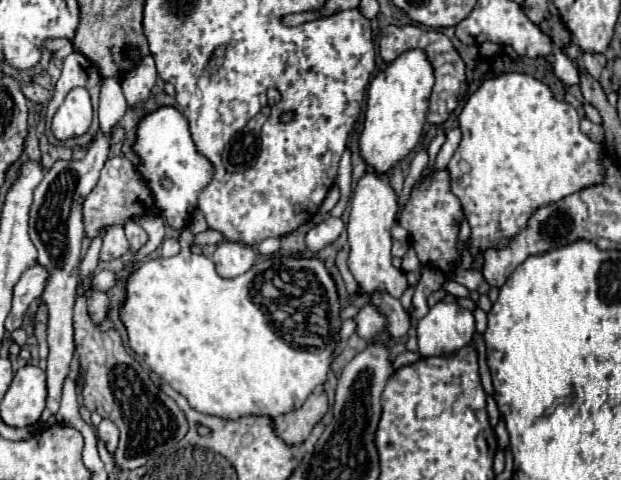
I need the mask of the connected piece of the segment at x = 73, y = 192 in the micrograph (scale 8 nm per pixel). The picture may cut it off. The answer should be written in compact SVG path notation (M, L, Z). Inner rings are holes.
M102 78L100 90L100 132L90 144L86 156L82 160L60 160L46 174L44 180L34 190L34 202L30 206L30 238L38 250L38 264L50 272L50 280L42 294L42 300L48 304L48 368L46 368L46 384L48 384L48 400L40 420L48 420L58 412L62 386L70 372L70 362L74 356L74 338L72 338L72 308L74 296L78 288L78 264L80 264L80 244L84 240L82 226L82 200L96 186L96 178L100 176L102 166L108 160L110 144L112 144L112 124L120 124L126 114L126 98L120 88L118 78Z

